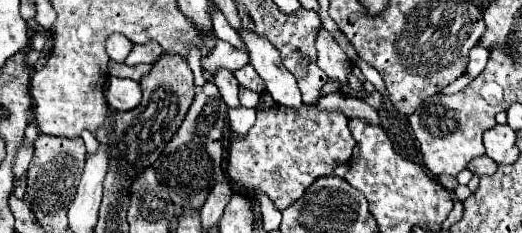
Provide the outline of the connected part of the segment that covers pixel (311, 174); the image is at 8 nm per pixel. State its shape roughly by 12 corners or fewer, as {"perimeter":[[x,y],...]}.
{"perimeter":[[271,106],[229,176],[285,210],[347,162],[341,112]]}

